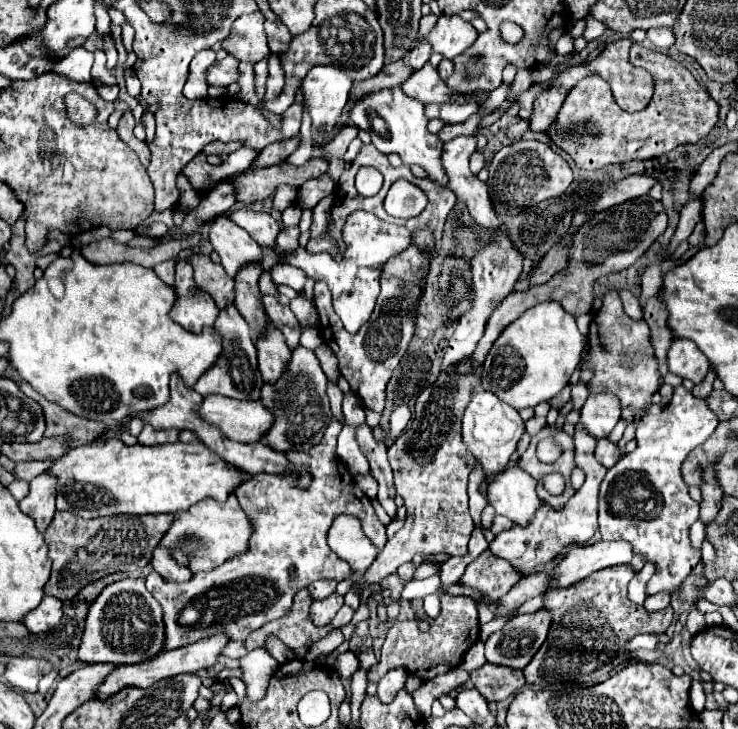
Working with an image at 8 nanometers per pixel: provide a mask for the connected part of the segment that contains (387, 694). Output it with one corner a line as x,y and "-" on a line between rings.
392,668
386,674
386,690
378,690
378,698
382,702
390,702
396,696
396,692
404,686
406,678
408,678
408,672
404,668

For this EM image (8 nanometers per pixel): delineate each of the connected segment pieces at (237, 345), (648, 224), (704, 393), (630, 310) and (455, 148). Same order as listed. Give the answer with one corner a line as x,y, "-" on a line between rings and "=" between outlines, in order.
228,304
226,308
220,310
220,316
214,322
214,328
222,336
222,352
220,352
218,360
214,362
214,366
198,378
198,382
194,384
194,390
200,396
222,394
222,396
230,396
236,400
260,400
262,376
258,370
256,348
250,338
250,326
246,324
246,320
238,312
238,308
234,304
=
640,196
634,200
628,200
624,204
618,204
614,208
602,210
598,214
594,214
592,218
588,218
578,234
574,236
574,246
570,252
570,262
566,266
566,270
558,272
552,276
550,282
542,284
542,286
532,286
526,292
512,292
490,316
488,324
486,324
486,332
480,338
476,352
474,352
474,364
482,364
482,360
486,358
486,352
492,348
494,340
500,336
500,332
514,322
516,318
520,318
528,308
548,302
548,300
556,300
564,306
566,312
570,312
572,316
580,316
580,314
588,314
592,310
592,302
594,302
594,294
592,294
592,284
596,280
600,280
602,276
608,276
612,272
620,272
628,266
632,266
638,256
642,256
650,244
666,230
668,226
668,216
664,210
662,202
652,200
650,196
=
710,370
710,372
708,372
708,376
704,378
704,382
702,382
702,384
698,384
698,386
694,386
694,390
692,390
692,392
694,392
698,398
702,398
702,400
704,400
704,398
708,398
708,394
712,392
712,382
714,382
714,378
716,378
716,376
714,376
714,372
=
619,290
619,295
622,299
623,308
633,320
642,319
642,310
640,310
640,304
638,304
638,298
630,292
630,290
=
456,136
452,138
450,142
444,142
442,144
442,168
446,172
446,178
448,178
448,186
450,190
456,194
458,198
458,204
464,204
472,216
472,220
482,226
482,228
490,228
492,232
496,232
500,228
500,218
496,216
496,212
492,210
492,204
490,204
490,198
488,198
488,190
486,190
486,184
480,182
468,168
468,158
470,154
476,150
476,140
472,136

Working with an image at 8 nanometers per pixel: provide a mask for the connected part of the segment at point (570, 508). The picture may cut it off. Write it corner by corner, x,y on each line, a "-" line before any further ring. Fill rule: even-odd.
576,424
576,434
573,439
577,467
586,472
584,486
574,492
574,496
566,502
566,506
562,510
554,510
550,504
542,502
528,526
514,524
510,530
496,534
496,538
488,546
496,558
506,560
516,570
532,570
532,568
544,566
544,564
552,562
556,556
560,556
564,552
564,548
568,548
572,544
588,542
594,536
594,532
598,530
598,520
596,520
598,500
596,498
598,498
598,486
602,482
602,476
606,474
606,468
594,458
596,440
592,436
586,436
586,432
582,432
580,424

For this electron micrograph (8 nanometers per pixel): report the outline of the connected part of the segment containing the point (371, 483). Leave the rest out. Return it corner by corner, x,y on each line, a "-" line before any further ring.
356,474
356,476
354,476
354,482
356,482
356,486
358,486
368,498
376,498
378,484
376,484
376,480
374,480
372,474

